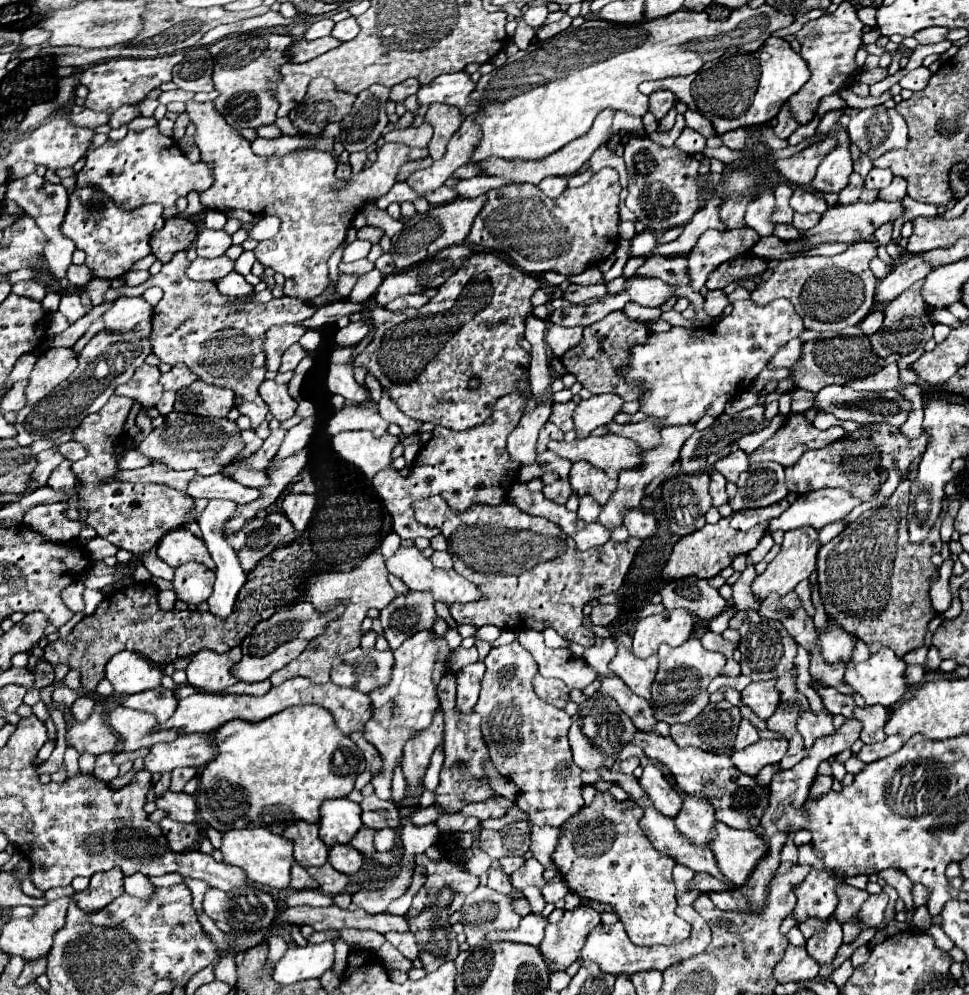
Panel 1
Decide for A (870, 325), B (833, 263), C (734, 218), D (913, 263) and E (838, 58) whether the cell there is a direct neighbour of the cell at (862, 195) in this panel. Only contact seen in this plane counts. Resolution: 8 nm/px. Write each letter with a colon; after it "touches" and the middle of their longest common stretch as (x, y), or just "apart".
A: apart
B: apart
C: apart
D: apart
E: apart

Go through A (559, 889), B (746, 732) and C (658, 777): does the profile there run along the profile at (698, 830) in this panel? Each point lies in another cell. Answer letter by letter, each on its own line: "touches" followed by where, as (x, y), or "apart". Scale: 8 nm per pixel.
A: apart
B: apart
C: touches (681, 807)

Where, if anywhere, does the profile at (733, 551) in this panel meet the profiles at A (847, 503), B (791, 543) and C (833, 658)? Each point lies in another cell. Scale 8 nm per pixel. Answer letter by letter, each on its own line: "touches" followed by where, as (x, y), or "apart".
A: touches (780, 513)
B: apart
C: apart

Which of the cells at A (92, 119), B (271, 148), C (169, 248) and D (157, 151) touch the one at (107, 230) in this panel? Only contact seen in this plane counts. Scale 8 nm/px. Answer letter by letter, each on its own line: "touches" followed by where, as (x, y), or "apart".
A: apart
B: apart
C: touches (152, 234)
D: touches (120, 206)

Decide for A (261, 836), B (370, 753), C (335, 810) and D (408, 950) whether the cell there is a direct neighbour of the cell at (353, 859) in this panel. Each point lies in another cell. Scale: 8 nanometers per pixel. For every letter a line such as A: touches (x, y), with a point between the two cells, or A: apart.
A: apart
B: apart
C: touches (339, 843)
D: apart

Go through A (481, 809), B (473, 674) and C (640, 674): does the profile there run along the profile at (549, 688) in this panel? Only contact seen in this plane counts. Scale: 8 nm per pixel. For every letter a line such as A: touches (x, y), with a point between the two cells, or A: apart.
A: apart
B: apart
C: apart

